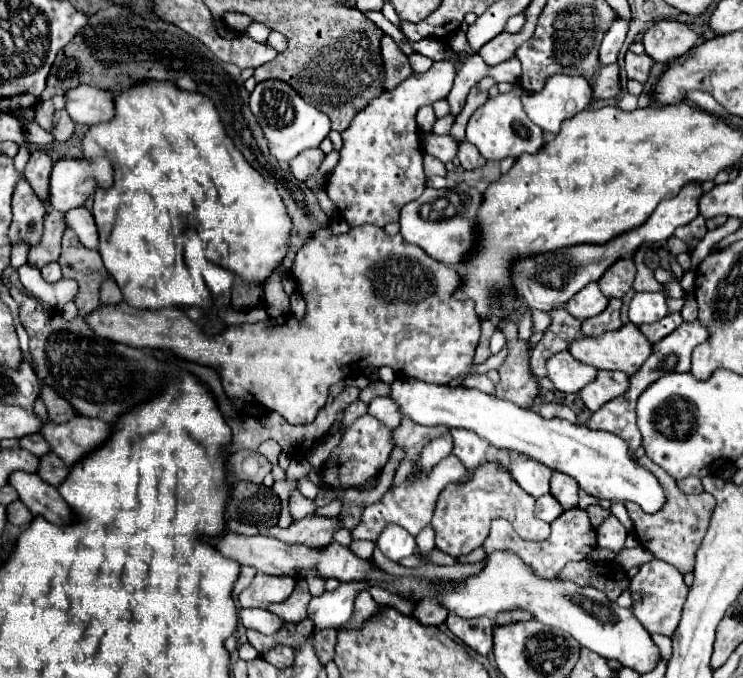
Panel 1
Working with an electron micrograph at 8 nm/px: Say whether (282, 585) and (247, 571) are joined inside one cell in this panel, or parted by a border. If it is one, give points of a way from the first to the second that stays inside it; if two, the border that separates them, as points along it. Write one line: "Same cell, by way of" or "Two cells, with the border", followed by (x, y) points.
Two cells, with the border (236, 598), (248, 586), (250, 586), (250, 584), (253, 584), (257, 571)

